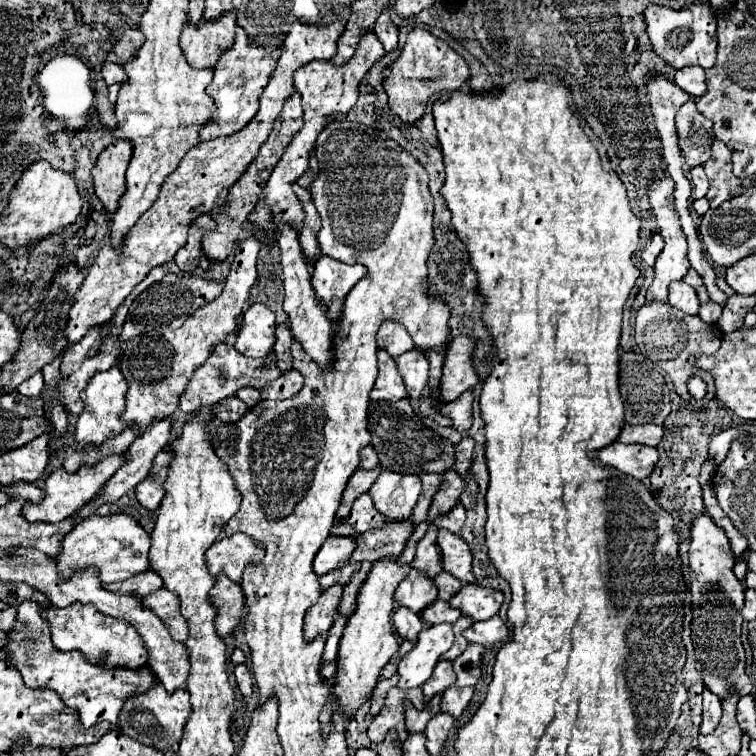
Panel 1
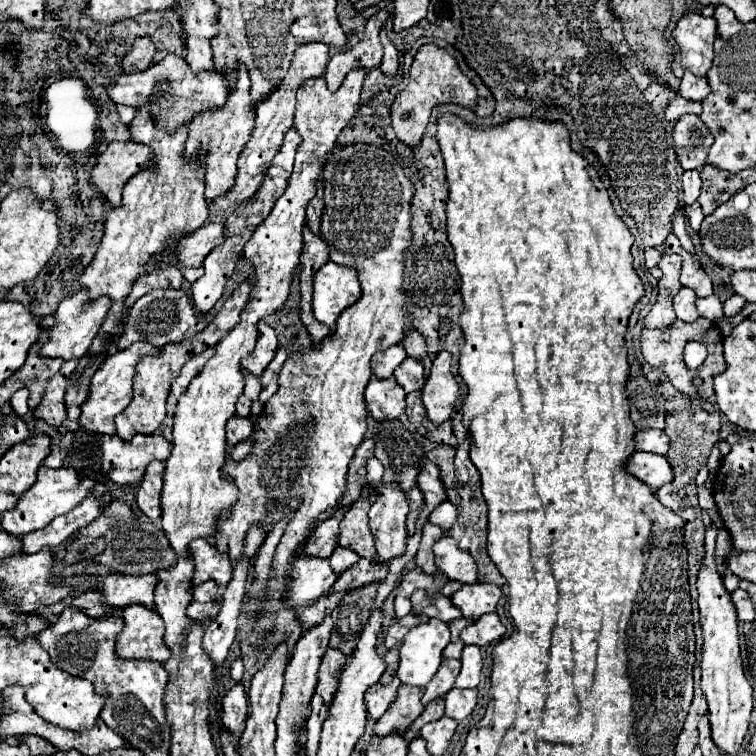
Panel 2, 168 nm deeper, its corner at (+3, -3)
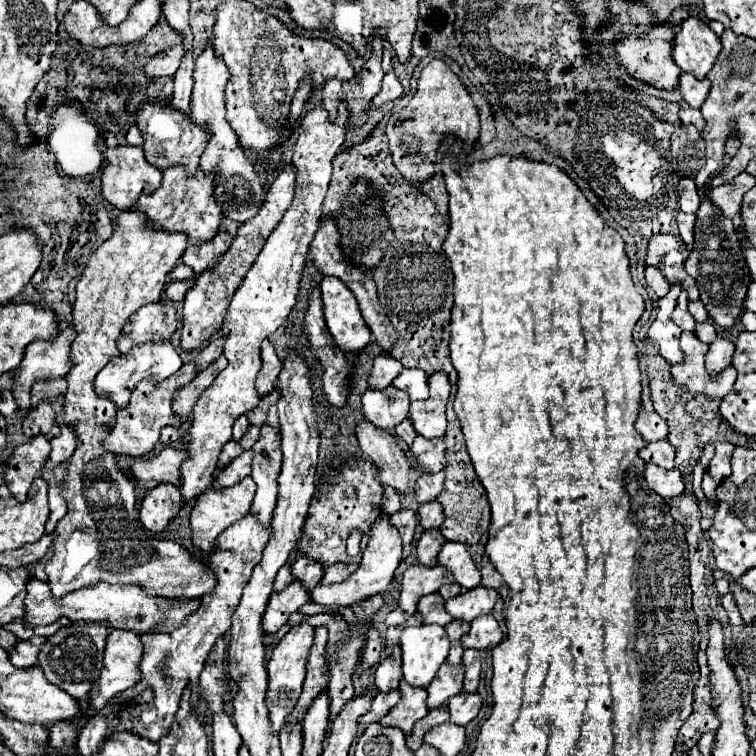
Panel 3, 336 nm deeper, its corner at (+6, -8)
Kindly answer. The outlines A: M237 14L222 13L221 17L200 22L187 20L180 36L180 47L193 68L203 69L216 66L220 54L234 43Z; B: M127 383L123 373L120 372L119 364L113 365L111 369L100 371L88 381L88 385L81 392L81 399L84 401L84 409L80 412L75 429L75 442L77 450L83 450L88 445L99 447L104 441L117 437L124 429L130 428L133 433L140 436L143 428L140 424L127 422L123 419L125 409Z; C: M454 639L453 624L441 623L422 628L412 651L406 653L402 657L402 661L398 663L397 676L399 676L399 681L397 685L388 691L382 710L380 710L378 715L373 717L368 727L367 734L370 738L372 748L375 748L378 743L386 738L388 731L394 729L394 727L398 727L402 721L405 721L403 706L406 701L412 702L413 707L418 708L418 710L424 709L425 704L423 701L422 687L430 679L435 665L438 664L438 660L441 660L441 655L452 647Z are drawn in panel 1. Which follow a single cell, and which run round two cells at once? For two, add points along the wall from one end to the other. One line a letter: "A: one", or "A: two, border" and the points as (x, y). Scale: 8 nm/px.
A: one
B: one
C: two, border (395, 686), (402, 689), (421, 688)

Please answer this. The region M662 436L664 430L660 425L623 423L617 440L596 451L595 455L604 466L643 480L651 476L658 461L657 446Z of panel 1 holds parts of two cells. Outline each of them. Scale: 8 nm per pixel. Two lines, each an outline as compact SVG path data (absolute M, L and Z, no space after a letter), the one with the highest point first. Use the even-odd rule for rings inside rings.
M648 423L645 425L622 424L617 441L627 444L644 444L657 447L664 436L663 427Z
M617 440L596 451L595 455L604 466L613 467L636 480L651 476L659 458L657 447L627 444Z

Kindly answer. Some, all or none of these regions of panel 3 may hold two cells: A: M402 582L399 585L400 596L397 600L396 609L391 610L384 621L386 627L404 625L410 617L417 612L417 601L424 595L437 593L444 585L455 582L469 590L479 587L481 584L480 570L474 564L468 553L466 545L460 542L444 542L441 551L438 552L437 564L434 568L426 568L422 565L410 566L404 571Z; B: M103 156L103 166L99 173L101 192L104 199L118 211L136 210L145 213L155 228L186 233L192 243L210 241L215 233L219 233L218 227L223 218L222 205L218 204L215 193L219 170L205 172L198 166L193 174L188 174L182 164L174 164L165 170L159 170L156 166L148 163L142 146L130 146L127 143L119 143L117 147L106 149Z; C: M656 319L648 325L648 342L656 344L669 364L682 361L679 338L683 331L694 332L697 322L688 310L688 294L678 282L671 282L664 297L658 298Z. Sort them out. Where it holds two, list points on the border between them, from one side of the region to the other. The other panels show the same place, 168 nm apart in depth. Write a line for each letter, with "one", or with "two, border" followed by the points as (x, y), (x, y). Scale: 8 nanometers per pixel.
A: two, border (437, 564), (445, 566), (453, 575), (455, 581)
B: two, border (161, 170), (162, 176), (159, 186), (149, 194), (144, 194), (133, 205), (133, 209)
C: two, border (682, 287), (670, 317), (683, 330)

